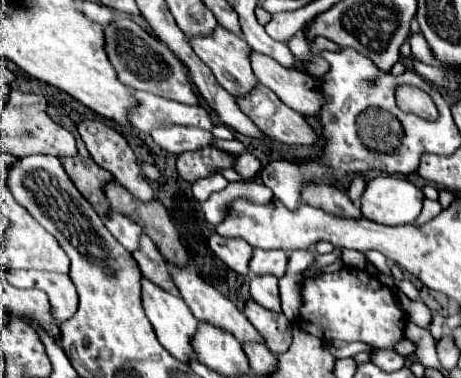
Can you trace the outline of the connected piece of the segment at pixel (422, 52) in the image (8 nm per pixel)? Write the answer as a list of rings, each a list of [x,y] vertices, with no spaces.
[[[411,33],[409,35],[409,45],[411,45],[411,51],[413,51],[415,59],[437,67],[437,63],[433,63],[433,55],[429,55],[429,45],[425,43],[425,37],[421,33]]]

